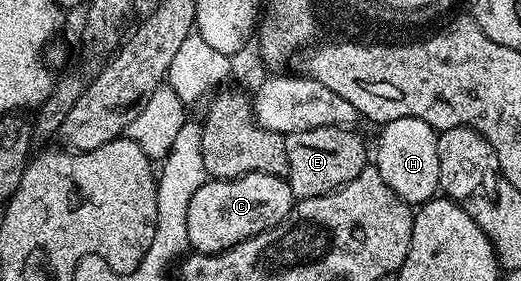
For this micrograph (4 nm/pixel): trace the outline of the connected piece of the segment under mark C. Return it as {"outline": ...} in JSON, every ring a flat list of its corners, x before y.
{"outline":[[246,173,231,181,207,179,188,205,189,248,195,253,223,253,244,239,276,227,296,204,286,177]]}

